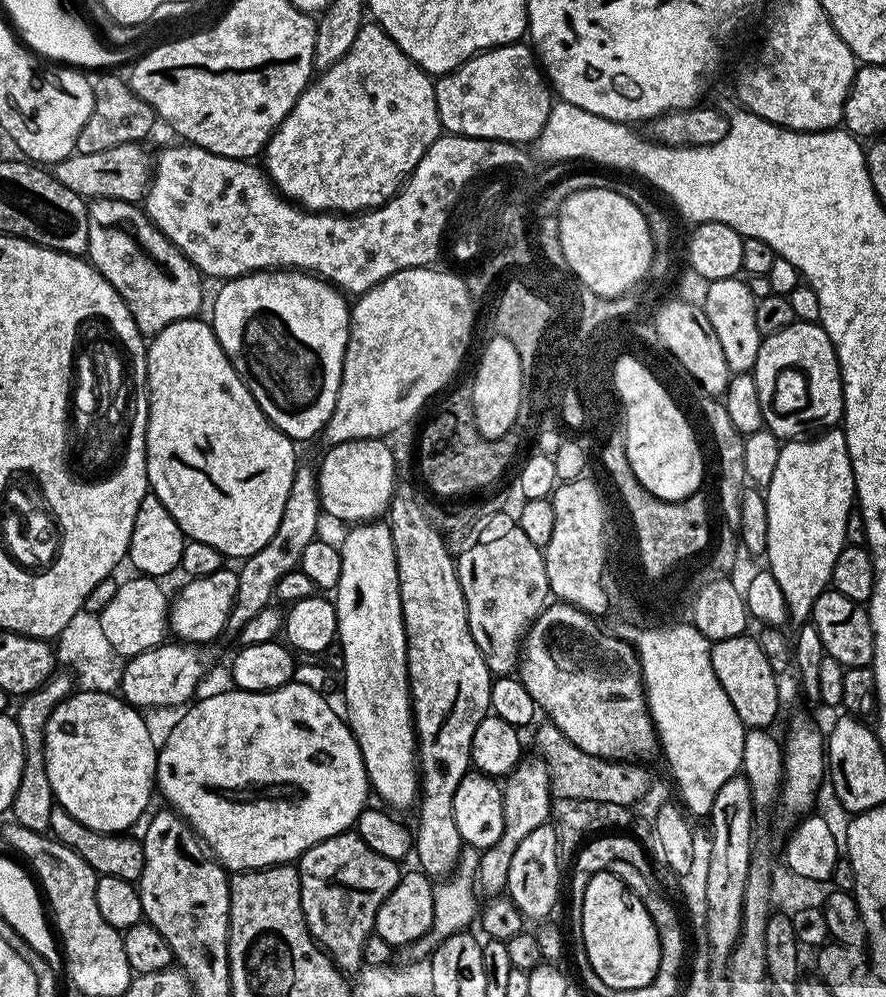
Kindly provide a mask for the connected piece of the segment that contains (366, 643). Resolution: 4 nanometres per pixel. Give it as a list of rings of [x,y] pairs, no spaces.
[[[361,522],[349,527],[345,544],[339,549],[342,558],[342,578],[338,578],[338,586],[334,589],[334,603],[338,618],[338,648],[344,657],[342,712],[349,730],[358,742],[358,750],[366,766],[371,791],[375,795],[377,792],[389,804],[389,809],[408,808],[411,804],[413,807],[418,800],[416,728],[412,724],[412,696],[408,693],[408,647],[402,618],[398,570],[394,558],[394,538],[387,523]]]

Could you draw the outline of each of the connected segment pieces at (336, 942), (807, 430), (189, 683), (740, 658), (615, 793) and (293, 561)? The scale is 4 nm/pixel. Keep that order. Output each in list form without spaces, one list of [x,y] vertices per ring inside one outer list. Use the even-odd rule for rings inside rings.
[[[349,830],[307,848],[298,861],[298,871],[302,914],[310,934],[341,972],[360,972],[364,947],[376,927],[378,906],[386,902],[390,890],[398,886],[401,865],[390,858],[382,858],[382,854],[374,854],[355,831]]]
[[[797,322],[786,326],[786,330],[778,330],[778,334],[763,337],[751,373],[758,386],[758,402],[762,402],[764,427],[780,441],[798,440],[809,434],[832,430],[843,421],[844,383],[840,377],[840,363],[826,330],[819,323]]]
[[[163,642],[155,648],[131,657],[125,663],[118,692],[133,708],[178,708],[187,705],[197,695],[196,687],[203,682],[204,675],[208,672],[208,656],[204,653],[207,651],[199,644],[171,643]]]
[[[751,635],[735,636],[718,640],[712,644],[712,665],[718,682],[722,682],[722,690],[726,690],[726,698],[730,698],[730,706],[745,726],[750,728],[768,728],[776,720],[780,712],[780,688],[776,685],[778,673],[770,670],[770,662],[766,662],[766,654],[762,654],[759,639]]]
[[[544,722],[537,730],[536,748],[549,772],[551,795],[556,800],[614,802],[614,806],[632,808],[652,788],[652,776],[641,763],[607,760],[605,756],[586,754],[586,750],[574,746],[574,742],[570,742],[570,738],[566,738],[566,734],[551,722]]]
[[[304,462],[297,463],[294,482],[290,486],[290,494],[286,498],[286,510],[282,510],[282,522],[278,522],[278,530],[274,530],[274,538],[262,546],[253,556],[247,557],[244,564],[238,568],[238,594],[234,594],[234,606],[230,610],[227,631],[232,634],[239,634],[242,626],[262,614],[273,603],[274,593],[282,574],[290,574],[297,571],[302,550],[310,546],[310,542],[316,539],[316,527],[319,516],[322,513],[320,506],[320,491],[316,481],[317,469],[312,468]]]

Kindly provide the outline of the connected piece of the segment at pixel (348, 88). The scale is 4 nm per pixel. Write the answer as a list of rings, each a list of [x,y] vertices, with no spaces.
[[[365,22],[362,30],[358,30],[358,38],[354,38],[354,46],[334,66],[319,73],[305,88],[304,93],[297,98],[295,106],[286,114],[284,121],[276,127],[274,135],[264,145],[262,153],[262,167],[269,180],[272,181],[277,192],[301,208],[307,208],[309,212],[335,212],[337,214],[359,214],[370,208],[382,206],[390,197],[400,191],[405,180],[412,175],[412,171],[418,166],[418,162],[426,154],[429,146],[442,134],[440,119],[438,118],[438,106],[436,105],[436,85],[433,77],[423,72],[406,55],[400,47],[384,33],[380,25],[375,22]]]

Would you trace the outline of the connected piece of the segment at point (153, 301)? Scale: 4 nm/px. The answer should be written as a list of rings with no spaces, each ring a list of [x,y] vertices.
[[[102,198],[93,200],[88,204],[88,251],[87,259],[90,261],[96,271],[101,272],[114,286],[114,290],[128,304],[130,314],[138,326],[138,330],[145,338],[151,338],[156,333],[162,331],[170,322],[179,320],[190,320],[197,315],[200,307],[205,307],[206,296],[204,300],[204,288],[200,271],[186,259],[154,226],[154,222],[149,218],[148,213],[144,211],[139,203],[131,200],[115,200],[114,198]]]

